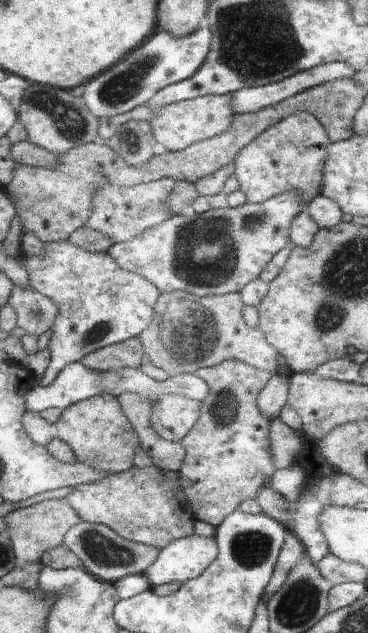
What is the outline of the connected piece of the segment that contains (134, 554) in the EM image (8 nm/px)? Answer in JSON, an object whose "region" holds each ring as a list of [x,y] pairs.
{"region":[[[85,520],[76,523],[65,534],[62,544],[82,561],[87,572],[109,583],[115,583],[130,575],[145,575],[147,567],[156,560],[161,551],[158,547],[147,547],[147,545],[121,539],[118,533],[106,525],[94,524]]]}

